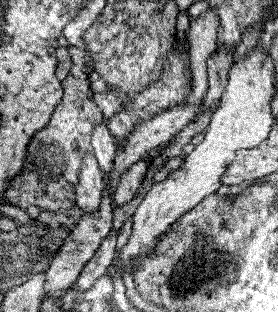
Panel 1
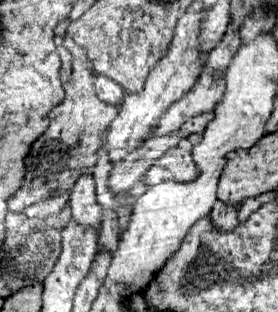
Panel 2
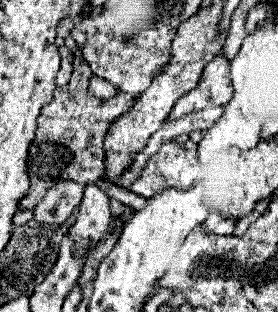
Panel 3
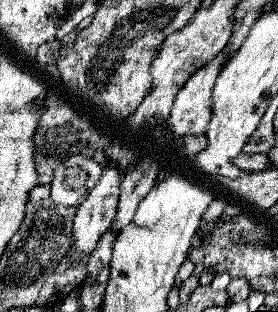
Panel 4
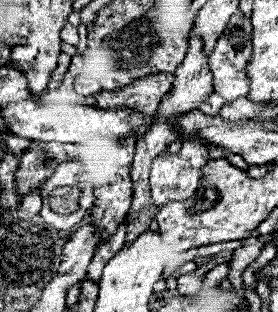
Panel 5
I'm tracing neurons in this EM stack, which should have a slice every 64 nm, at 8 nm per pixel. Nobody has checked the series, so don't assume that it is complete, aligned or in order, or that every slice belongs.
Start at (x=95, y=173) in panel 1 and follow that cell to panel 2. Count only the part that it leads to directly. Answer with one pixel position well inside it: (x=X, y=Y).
(x=86, y=210)

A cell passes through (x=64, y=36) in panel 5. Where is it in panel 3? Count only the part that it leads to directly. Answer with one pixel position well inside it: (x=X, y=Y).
(x=65, y=27)

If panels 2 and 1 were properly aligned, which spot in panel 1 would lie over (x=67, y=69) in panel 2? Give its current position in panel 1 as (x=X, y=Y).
(x=67, y=70)

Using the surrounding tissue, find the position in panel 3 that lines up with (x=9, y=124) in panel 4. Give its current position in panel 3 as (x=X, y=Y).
(x=7, y=131)

